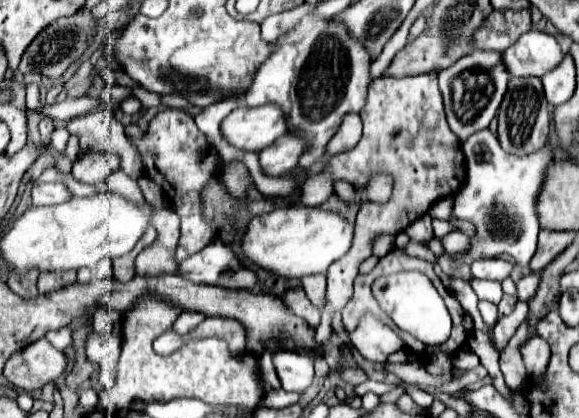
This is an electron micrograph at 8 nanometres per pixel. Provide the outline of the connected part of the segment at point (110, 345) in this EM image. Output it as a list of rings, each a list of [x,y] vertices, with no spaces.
[[[92,331],[86,339],[86,355],[96,357],[100,363],[100,385],[104,389],[114,387],[114,367],[120,351],[120,337],[114,333]]]

